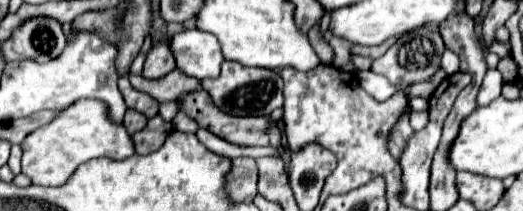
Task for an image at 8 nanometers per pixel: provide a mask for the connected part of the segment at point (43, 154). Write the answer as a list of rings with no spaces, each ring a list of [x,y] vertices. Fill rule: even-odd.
[[[78,100],[68,106],[56,120],[34,130],[22,142],[22,174],[26,174],[32,184],[38,186],[62,186],[74,174],[74,170],[92,158],[108,156],[116,160],[130,158],[136,154],[130,134],[124,124],[110,118],[108,106],[100,100]]]

